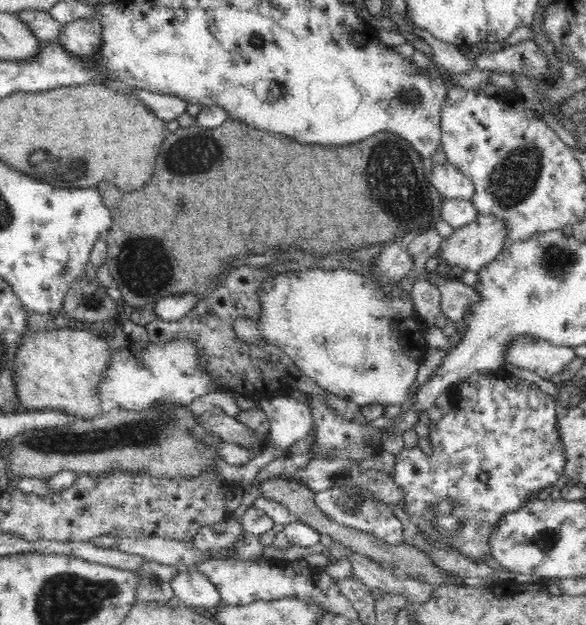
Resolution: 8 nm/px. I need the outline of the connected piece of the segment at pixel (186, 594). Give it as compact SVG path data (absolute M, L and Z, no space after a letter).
M196 566L183 568L171 579L171 586L180 603L192 609L222 605L216 586Z

